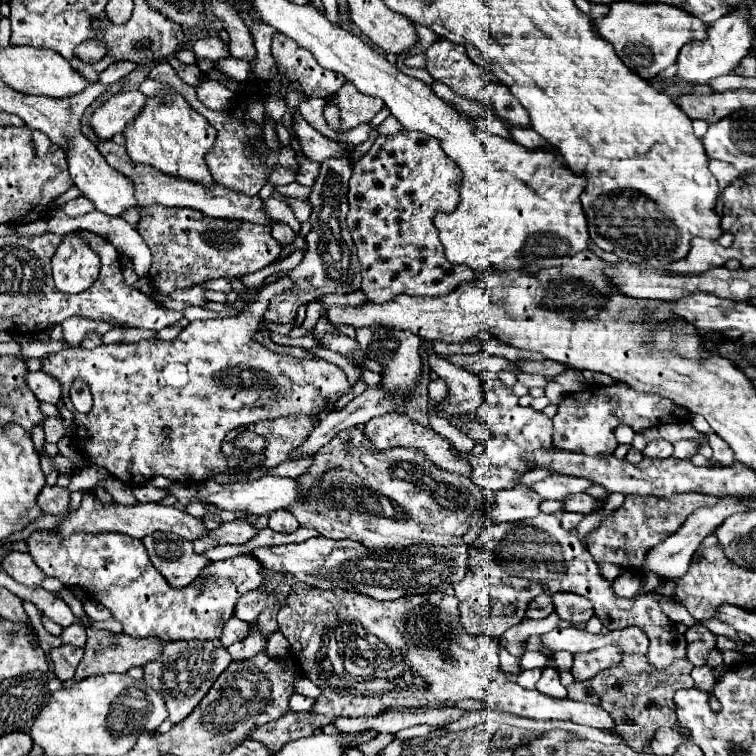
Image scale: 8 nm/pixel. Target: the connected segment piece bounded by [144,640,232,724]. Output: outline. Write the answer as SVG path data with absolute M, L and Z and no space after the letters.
M176 640L164 648L164 656L158 662L144 666L144 682L154 688L166 702L168 720L180 724L196 708L196 704L206 696L208 688L228 668L232 658L226 648L218 642L200 642L200 640Z

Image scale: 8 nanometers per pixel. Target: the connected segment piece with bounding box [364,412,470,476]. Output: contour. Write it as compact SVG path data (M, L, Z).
M384 414L384 416L378 416L378 418L372 418L366 426L364 426L364 436L378 448L378 450L388 450L388 448L394 448L394 446L404 446L404 448L416 448L416 450L422 450L426 454L426 458L430 462L434 462L436 466L444 468L444 470L450 470L450 472L458 472L462 476L470 476L470 470L468 470L468 464L464 458L452 454L452 446L446 438L442 438L440 434L436 434L434 430L430 428L424 428L416 422L412 422L406 414Z

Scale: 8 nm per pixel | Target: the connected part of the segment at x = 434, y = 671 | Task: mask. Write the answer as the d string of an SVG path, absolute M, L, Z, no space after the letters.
M310 588L298 590L286 596L280 612L278 612L280 632L290 642L290 656L300 664L300 670L306 678L310 678L320 690L320 698L316 700L316 708L312 712L286 712L280 720L268 722L260 726L252 738L260 740L272 750L280 750L284 744L312 736L316 728L324 724L332 724L336 716L376 716L388 706L432 706L442 700L464 700L478 698L484 700L490 710L506 710L516 716L534 718L534 720L570 720L574 724L612 730L614 718L600 706L578 702L570 698L550 698L538 690L526 690L512 682L502 672L496 672L498 664L498 640L486 634L466 634L458 626L458 600L456 596L434 592L420 596L402 596L396 600L374 600L360 592L352 592L346 588Z

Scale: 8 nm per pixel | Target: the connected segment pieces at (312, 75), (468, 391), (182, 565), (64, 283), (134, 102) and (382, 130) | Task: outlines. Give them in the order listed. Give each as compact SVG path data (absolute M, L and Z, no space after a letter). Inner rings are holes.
M280 32L272 36L272 56L276 58L280 72L288 72L292 82L300 82L306 96L330 98L346 82L344 76L320 66L308 50L300 48L294 40Z
M428 352L430 368L448 384L448 410L450 414L462 414L462 412L476 412L476 408L482 404L482 384L476 374L450 364L448 360L440 358L434 352Z
M154 532L142 538L144 546L148 548L150 562L154 568L176 588L190 584L208 564L204 554L196 554L192 542L168 540L164 532Z
M64 236L52 256L54 284L60 292L78 294L90 288L100 274L100 258L86 240Z
M140 90L122 92L104 102L90 118L90 126L96 130L98 138L108 140L122 132L128 122L132 122L146 106L146 96Z
M388 116L380 126L378 126L378 136L394 136L402 130L400 122L394 116Z

